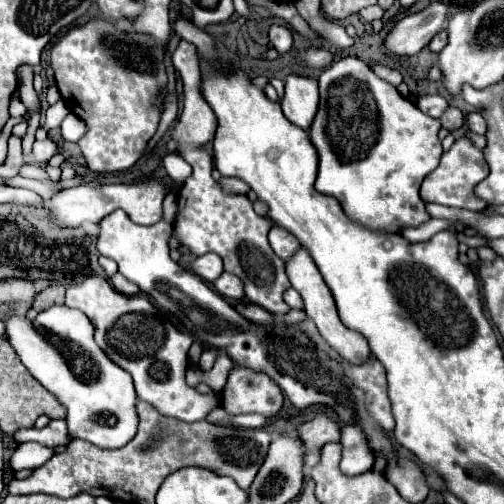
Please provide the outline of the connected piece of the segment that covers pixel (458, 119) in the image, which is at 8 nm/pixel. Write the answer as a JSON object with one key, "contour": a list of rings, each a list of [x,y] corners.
{"contour":[[[450,106],[441,116],[442,127],[452,132],[463,125],[464,119],[464,115],[458,108]]]}

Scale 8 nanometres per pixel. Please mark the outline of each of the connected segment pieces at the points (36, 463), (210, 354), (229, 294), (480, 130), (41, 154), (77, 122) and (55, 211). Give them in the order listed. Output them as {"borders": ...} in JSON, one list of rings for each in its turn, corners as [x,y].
{"borders":[[[[26,442],[20,444],[18,450],[14,452],[10,466],[12,470],[22,470],[22,468],[40,468],[46,460],[50,460],[56,454],[56,450],[40,446],[36,442]]],[[[215,348],[205,349],[204,352],[200,356],[200,360],[198,361],[198,368],[202,371],[208,371],[213,367],[213,363],[218,355],[218,350]]],[[[224,272],[220,278],[216,278],[214,288],[216,288],[224,298],[230,298],[230,300],[244,300],[244,286],[242,286],[242,280],[240,280],[238,276],[234,276],[234,274]]],[[[478,112],[468,114],[468,116],[466,116],[466,124],[468,124],[468,128],[470,128],[472,132],[476,132],[476,134],[486,134],[486,122],[484,122],[484,118],[482,118]]],[[[48,138],[48,140],[42,140],[42,142],[36,140],[32,154],[34,154],[34,162],[36,162],[38,166],[46,166],[48,160],[58,154],[58,144],[52,142],[50,138]]],[[[68,114],[60,128],[62,128],[62,138],[68,142],[78,142],[86,132],[86,124],[74,114]]],[[[148,180],[148,182],[134,182],[134,184],[108,184],[100,188],[90,186],[76,186],[68,188],[60,194],[56,194],[52,200],[46,202],[46,208],[50,210],[50,220],[58,222],[60,226],[82,226],[84,222],[98,224],[100,218],[112,214],[114,210],[124,210],[132,222],[152,226],[162,220],[162,200],[164,196],[174,188],[174,184],[166,184],[162,180]]]]}

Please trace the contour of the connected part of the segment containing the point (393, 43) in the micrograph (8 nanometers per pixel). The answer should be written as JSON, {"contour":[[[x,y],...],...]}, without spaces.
{"contour":[[[432,2],[422,12],[406,16],[396,24],[396,28],[390,30],[384,44],[386,52],[402,56],[418,54],[440,30],[444,30],[446,18],[448,18],[448,4],[444,2]]]}

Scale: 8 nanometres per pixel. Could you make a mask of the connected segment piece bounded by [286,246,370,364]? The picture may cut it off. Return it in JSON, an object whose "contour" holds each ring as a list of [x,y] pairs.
{"contour":[[[300,246],[296,250],[296,254],[292,256],[292,260],[286,262],[286,274],[292,282],[292,288],[296,288],[304,300],[304,310],[308,314],[308,318],[318,326],[320,334],[324,336],[324,340],[350,364],[362,364],[364,360],[370,358],[370,348],[364,336],[360,336],[356,330],[348,330],[342,320],[338,318],[336,312],[336,304],[334,304],[334,296],[330,292],[330,288],[326,286],[326,282],[320,276],[320,270],[314,266],[312,256],[308,254],[308,250],[304,250],[304,246]]]}

